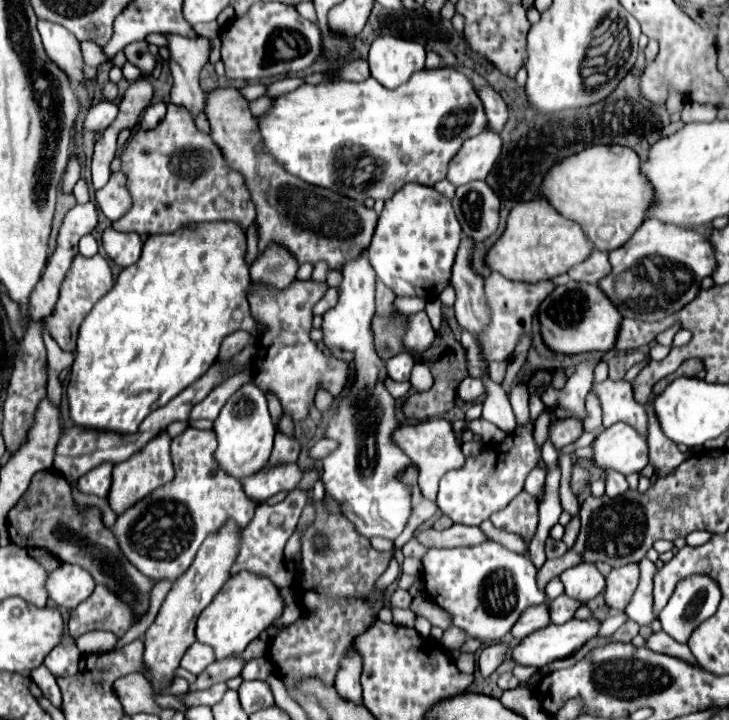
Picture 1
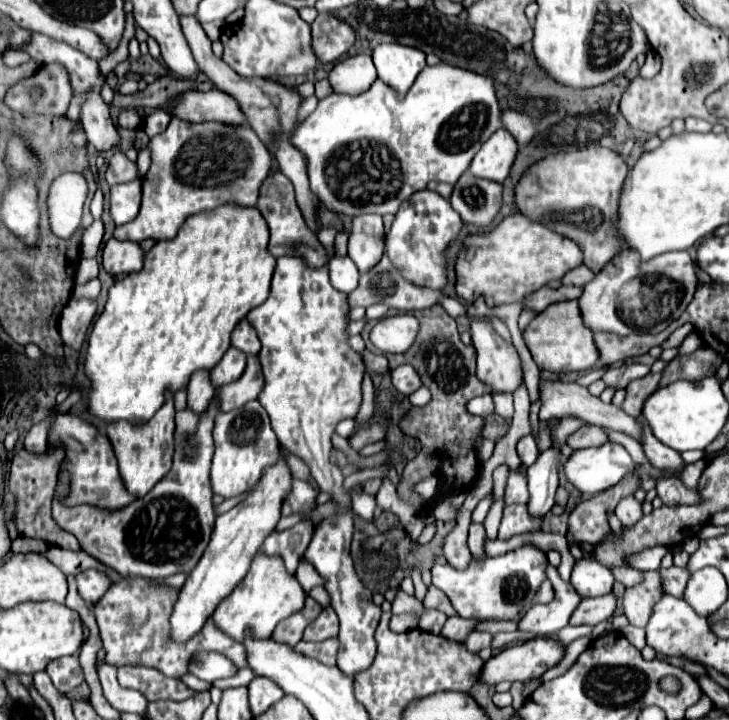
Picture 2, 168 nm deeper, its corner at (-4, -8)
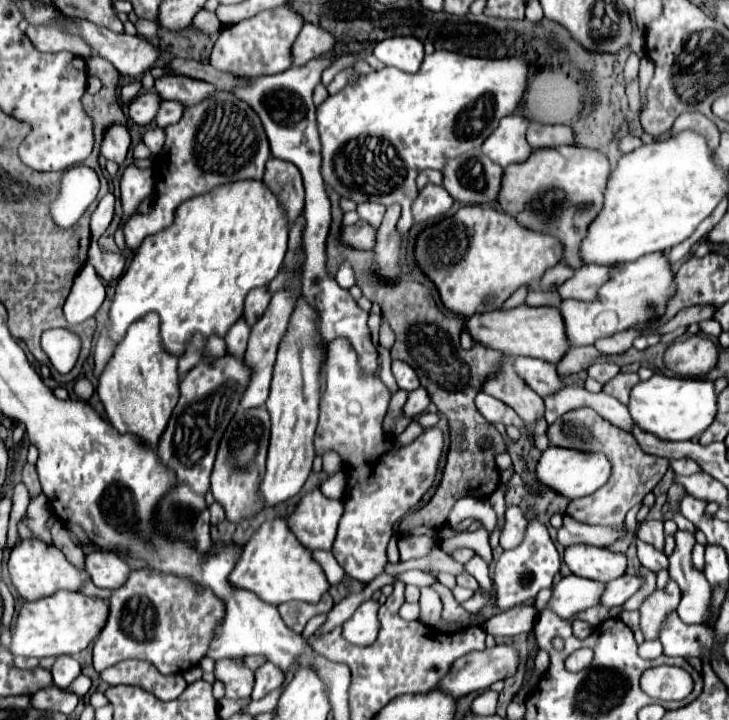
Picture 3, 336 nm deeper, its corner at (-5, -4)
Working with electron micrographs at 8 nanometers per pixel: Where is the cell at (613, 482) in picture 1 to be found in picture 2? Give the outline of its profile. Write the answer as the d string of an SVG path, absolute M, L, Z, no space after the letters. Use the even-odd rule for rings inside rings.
M624 497L616 507L616 517L624 527L632 527L632 523L638 523L642 515L642 505L634 497Z

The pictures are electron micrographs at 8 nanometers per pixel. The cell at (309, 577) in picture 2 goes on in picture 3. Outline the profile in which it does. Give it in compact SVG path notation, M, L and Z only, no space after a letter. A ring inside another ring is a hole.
M313 551L313 559L315 559L317 563L321 563L321 569L325 571L325 577L327 577L327 581L329 581L331 585L337 585L337 583L343 579L345 571L343 571L341 565L335 561L335 557L333 557L331 551Z

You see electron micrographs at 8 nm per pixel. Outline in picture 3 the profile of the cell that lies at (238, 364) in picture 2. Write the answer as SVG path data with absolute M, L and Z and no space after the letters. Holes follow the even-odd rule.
M239 319L235 325L233 325L233 331L229 331L229 335L225 337L225 345L227 345L227 353L233 355L235 359L243 359L245 355L245 349L247 349L247 339L249 339L249 325Z

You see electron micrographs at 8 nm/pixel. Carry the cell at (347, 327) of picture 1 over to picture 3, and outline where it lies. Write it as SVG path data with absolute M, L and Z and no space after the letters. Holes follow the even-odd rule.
M361 203L361 205L357 205L357 213L359 213L361 221L367 221L371 227L379 229L379 225L383 221L385 207L379 203Z

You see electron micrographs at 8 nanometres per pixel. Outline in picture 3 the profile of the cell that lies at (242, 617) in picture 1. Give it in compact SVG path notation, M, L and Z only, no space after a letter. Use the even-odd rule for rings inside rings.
M285 519L263 523L259 531L247 541L235 569L229 575L229 585L237 589L249 589L271 605L281 605L287 601L317 603L329 589L321 567L311 559L311 551L293 539L293 533L285 527Z

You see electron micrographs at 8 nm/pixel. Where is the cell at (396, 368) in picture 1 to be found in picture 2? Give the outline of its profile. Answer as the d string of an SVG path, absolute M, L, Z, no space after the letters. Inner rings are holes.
M400 365L390 375L392 375L392 385L402 395L410 395L410 393L414 393L416 389L422 387L422 381L420 381L420 377L418 377L418 373L414 371L412 365Z

